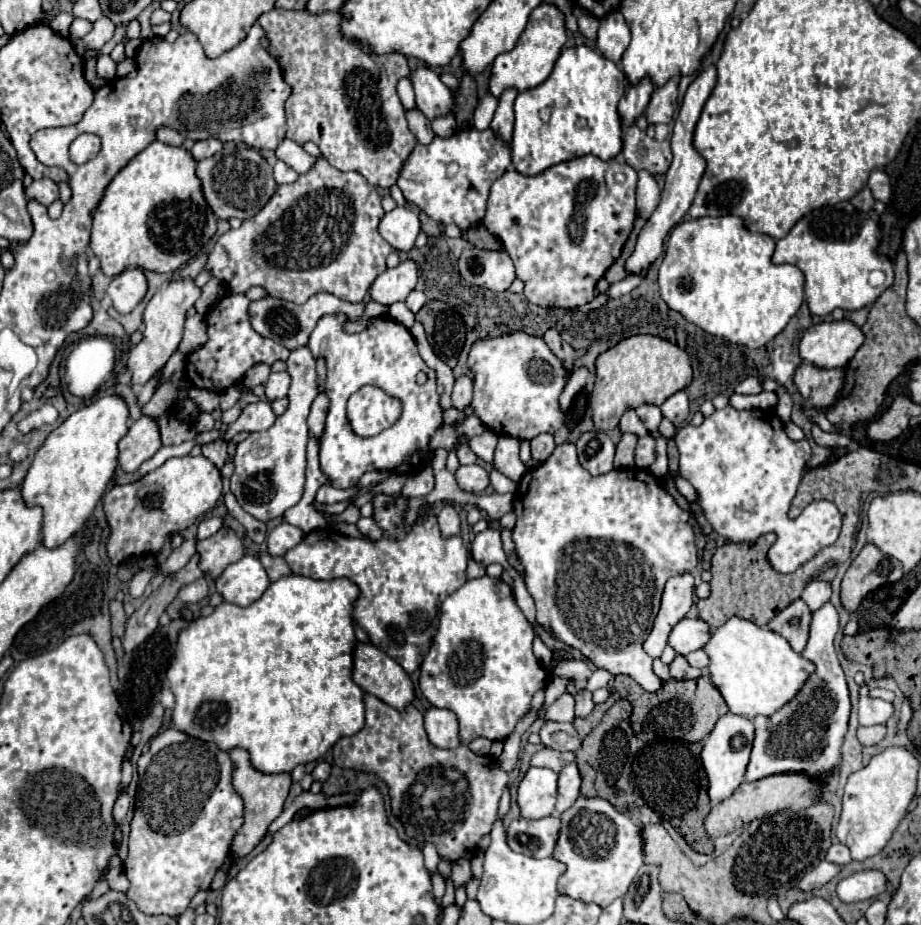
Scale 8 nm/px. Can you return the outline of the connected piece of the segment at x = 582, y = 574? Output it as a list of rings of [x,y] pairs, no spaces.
[[[563,443],[559,447],[555,447],[553,455],[543,461],[541,465],[537,465],[533,471],[529,469],[529,473],[523,475],[523,479],[517,483],[517,491],[515,491],[515,499],[513,499],[513,509],[517,515],[517,523],[511,531],[511,539],[515,543],[515,555],[519,559],[519,563],[523,565],[523,575],[525,575],[525,585],[529,595],[535,599],[535,607],[537,607],[537,625],[541,625],[547,633],[551,633],[555,639],[563,641],[565,645],[579,649],[595,667],[607,669],[613,675],[629,675],[633,677],[645,691],[653,693],[657,691],[663,681],[655,677],[651,663],[653,659],[643,651],[643,641],[647,639],[653,621],[657,617],[659,605],[661,605],[661,595],[663,595],[663,587],[665,581],[671,575],[679,575],[679,573],[689,573],[695,569],[697,565],[697,547],[695,547],[695,537],[693,537],[693,529],[689,525],[689,513],[683,511],[675,499],[659,485],[657,477],[653,473],[649,473],[647,469],[613,469],[607,475],[599,475],[593,477],[589,475],[589,471],[585,471],[579,461],[577,461],[577,451],[573,443]]]

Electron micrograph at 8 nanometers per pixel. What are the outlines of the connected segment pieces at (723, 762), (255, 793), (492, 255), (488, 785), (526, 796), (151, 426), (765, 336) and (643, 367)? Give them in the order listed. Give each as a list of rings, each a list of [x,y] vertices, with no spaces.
[[[733,713],[723,715],[715,723],[709,737],[703,741],[701,765],[707,775],[707,785],[709,785],[707,793],[709,793],[711,803],[725,801],[741,785],[743,775],[745,775],[745,767],[749,763],[751,743],[753,743],[753,723],[749,719],[745,719],[741,715],[733,715]]]
[[[231,749],[229,757],[235,765],[233,769],[233,789],[237,791],[237,795],[241,795],[243,803],[245,803],[245,815],[243,815],[243,825],[239,827],[237,835],[233,837],[229,855],[233,857],[231,861],[237,863],[241,861],[245,855],[249,855],[267,835],[269,825],[281,815],[285,799],[289,795],[289,787],[291,787],[291,775],[289,773],[277,773],[277,775],[265,775],[257,769],[251,767],[249,763],[249,755],[243,749]]]
[[[465,249],[459,257],[459,273],[467,283],[491,291],[507,291],[515,281],[515,267],[505,249]]]
[[[365,695],[365,727],[351,735],[343,737],[333,747],[333,761],[341,769],[353,769],[363,773],[373,773],[389,787],[391,797],[391,813],[403,823],[405,833],[417,843],[433,843],[437,847],[439,859],[443,861],[457,861],[457,859],[471,859],[475,855],[477,843],[483,835],[491,831],[493,821],[497,819],[499,799],[503,787],[509,783],[509,775],[499,767],[497,759],[491,755],[475,755],[467,745],[457,749],[439,749],[435,747],[423,729],[423,715],[413,707],[407,705],[405,711],[393,709],[375,695]]]
[[[531,767],[523,781],[519,783],[517,803],[521,809],[521,817],[525,819],[543,819],[545,815],[553,815],[555,811],[555,797],[557,797],[557,773],[543,767]]]
[[[143,415],[137,419],[129,433],[119,441],[119,467],[127,473],[139,469],[143,461],[153,457],[161,447],[159,425],[153,417]]]
[[[735,215],[683,221],[673,227],[667,241],[667,251],[659,269],[661,297],[673,311],[679,311],[685,319],[689,319],[689,323],[701,327],[709,335],[725,337],[731,343],[745,345],[749,349],[763,347],[785,329],[805,297],[805,277],[801,269],[795,265],[773,265],[773,251],[775,241],[769,235],[747,231],[741,219]]]
[[[653,335],[623,339],[609,351],[601,353],[595,361],[595,387],[591,391],[593,423],[597,429],[611,431],[619,425],[619,419],[627,409],[635,409],[643,403],[663,405],[667,397],[685,389],[691,379],[693,369],[689,355],[677,345]]]

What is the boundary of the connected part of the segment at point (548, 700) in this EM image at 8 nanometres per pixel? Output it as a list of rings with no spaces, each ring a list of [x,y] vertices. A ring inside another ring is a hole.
[[[553,675],[553,677],[549,679],[549,683],[547,683],[547,687],[545,687],[545,707],[539,711],[539,717],[543,717],[545,709],[547,709],[555,699],[559,699],[559,697],[565,693],[565,687],[567,687],[569,681],[571,681],[571,679],[557,677],[557,675]]]

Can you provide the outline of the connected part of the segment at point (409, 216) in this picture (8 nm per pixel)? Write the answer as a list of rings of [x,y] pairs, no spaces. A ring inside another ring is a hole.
[[[395,207],[393,211],[385,213],[379,223],[381,237],[399,251],[409,251],[415,245],[419,229],[419,217],[407,207]]]

